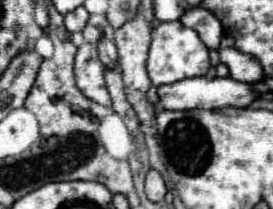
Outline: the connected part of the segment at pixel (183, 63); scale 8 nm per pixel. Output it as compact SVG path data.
M178 20L168 22L168 24L158 24L152 30L152 44L150 44L150 54L148 54L148 76L152 84L172 84L184 78L192 76L206 76L210 68L210 58L208 58L208 48L196 34L196 30L190 30L182 26Z

